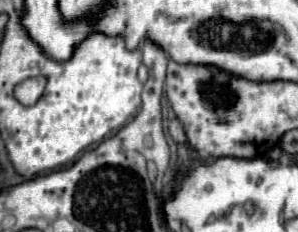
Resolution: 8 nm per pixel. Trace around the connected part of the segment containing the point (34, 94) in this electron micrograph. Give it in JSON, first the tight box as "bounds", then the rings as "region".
{"bounds":[17,75,47,105],"region":[[[43,75],[23,81],[21,85],[17,85],[17,99],[25,101],[25,105],[33,105],[43,95],[45,85],[47,85],[47,77],[43,77]]]}

